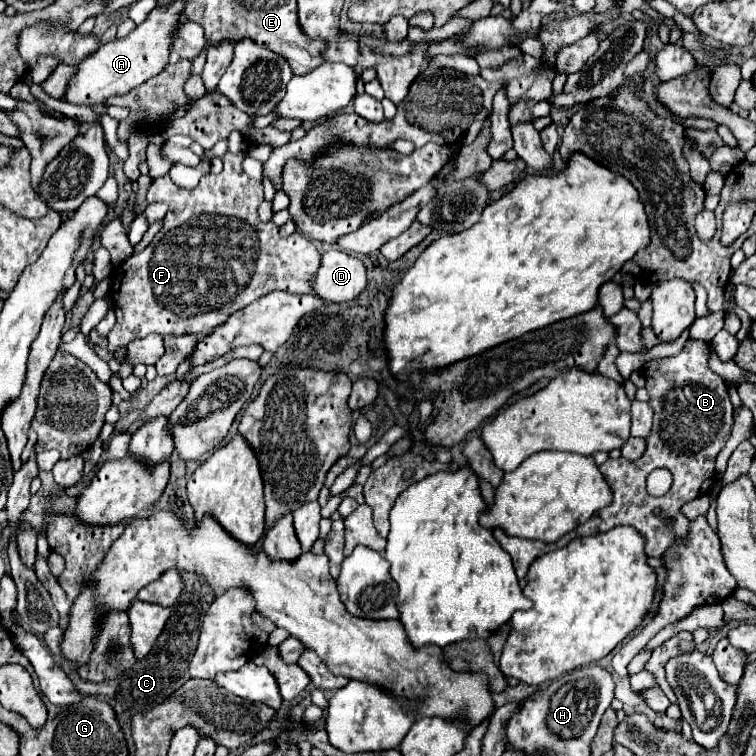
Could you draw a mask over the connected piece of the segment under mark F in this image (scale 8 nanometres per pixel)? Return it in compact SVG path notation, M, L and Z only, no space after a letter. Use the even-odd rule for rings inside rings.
M225 154L223 156L223 172L221 174L205 174L201 178L201 182L197 184L197 188L193 190L185 190L185 188L179 188L169 176L161 176L161 178L155 178L147 190L147 200L153 202L153 200L163 200L169 204L169 212L165 216L165 226L163 230L155 236L155 240L143 248L141 252L133 254L129 260L125 260L117 272L119 276L115 276L115 270L113 270L113 276L111 276L111 298L113 298L113 306L115 306L115 314L117 314L117 324L113 326L113 330L109 332L107 340L109 340L109 352L115 352L117 348L121 346L127 346L131 340L137 340L137 338L145 338L147 334L173 334L173 336L181 336L181 334L207 334L211 332L211 328L223 324L223 320L227 320L227 316L231 316L233 312L245 308L247 304L251 304L253 300L273 292L273 290L283 290L283 292L291 292L291 294L309 294L311 292L311 286L309 286L309 278L319 270L319 250L315 248L315 244L311 240L305 240L305 236L301 236L299 232L291 234L291 236L281 236L279 234L279 228L271 222L261 222L259 216L257 216L257 206L263 202L263 186L259 180L251 180L243 168L241 168L241 160L245 156L243 154Z

